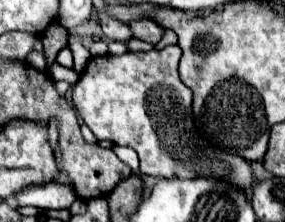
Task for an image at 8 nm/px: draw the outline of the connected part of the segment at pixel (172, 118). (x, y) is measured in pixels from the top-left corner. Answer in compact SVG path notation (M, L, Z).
M179 46L91 58L73 88L73 106L97 140L109 140L113 144L133 148L139 154L143 174L161 178L209 176L247 190L253 180L247 160L227 152L205 152L205 146L199 146L193 132L193 94L179 80L179 60Z

